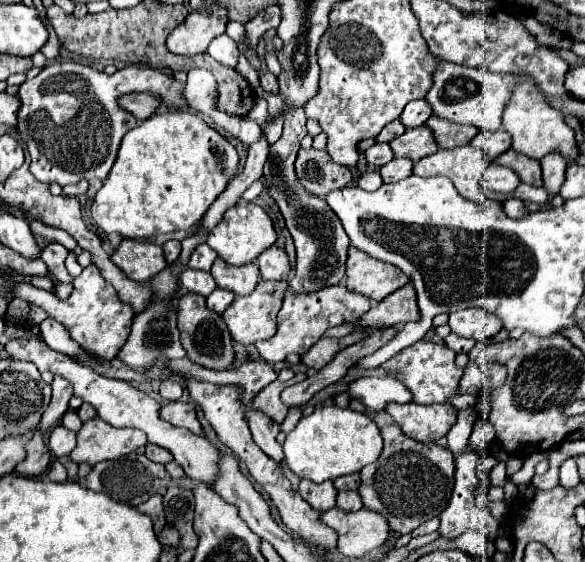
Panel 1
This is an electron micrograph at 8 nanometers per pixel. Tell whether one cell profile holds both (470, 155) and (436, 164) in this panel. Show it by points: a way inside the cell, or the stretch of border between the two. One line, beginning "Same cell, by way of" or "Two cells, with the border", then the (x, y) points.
Same cell, by way of (460, 152)

